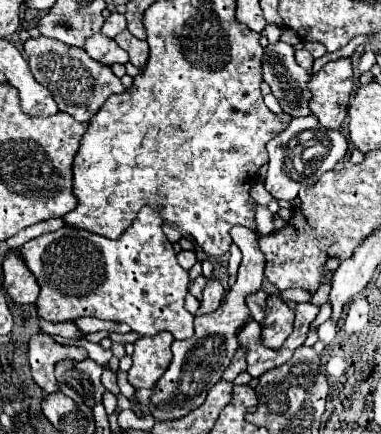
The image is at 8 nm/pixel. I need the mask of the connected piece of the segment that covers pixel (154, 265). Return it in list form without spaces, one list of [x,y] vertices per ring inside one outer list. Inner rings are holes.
[[[144,207],[140,211],[140,217],[136,217],[134,223],[118,239],[106,239],[86,229],[74,229],[70,225],[64,225],[58,231],[30,239],[18,249],[18,253],[40,285],[36,309],[44,321],[64,323],[64,321],[74,321],[78,317],[96,317],[96,319],[126,323],[130,325],[132,331],[144,335],[134,343],[134,353],[132,353],[134,363],[128,371],[128,381],[136,389],[142,387],[152,389],[172,361],[172,351],[170,351],[172,341],[188,339],[194,335],[194,315],[188,313],[184,307],[184,297],[188,293],[188,271],[184,271],[178,265],[176,251],[162,233],[162,217],[150,207]]]

